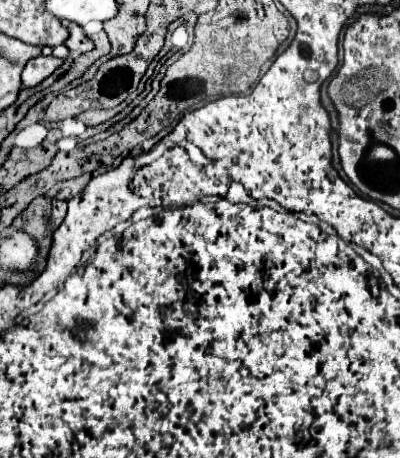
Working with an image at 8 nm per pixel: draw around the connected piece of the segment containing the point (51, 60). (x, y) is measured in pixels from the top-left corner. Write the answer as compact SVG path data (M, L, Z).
M38 56L32 62L28 62L22 70L22 84L24 88L32 88L36 84L40 84L46 76L50 76L62 60L54 58L54 56Z

